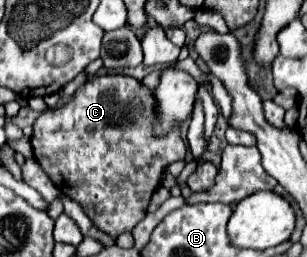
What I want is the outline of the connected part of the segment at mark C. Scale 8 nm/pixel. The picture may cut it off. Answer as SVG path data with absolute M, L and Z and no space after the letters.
M96 76L78 88L68 104L58 108L48 108L42 98L32 98L28 104L42 112L34 122L32 132L32 150L36 162L64 196L76 200L88 218L114 238L126 230L132 230L144 218L144 208L148 206L154 190L160 186L160 174L164 168L176 160L184 160L186 144L180 138L180 128L172 130L164 138L152 136L152 90L144 88L130 76Z

